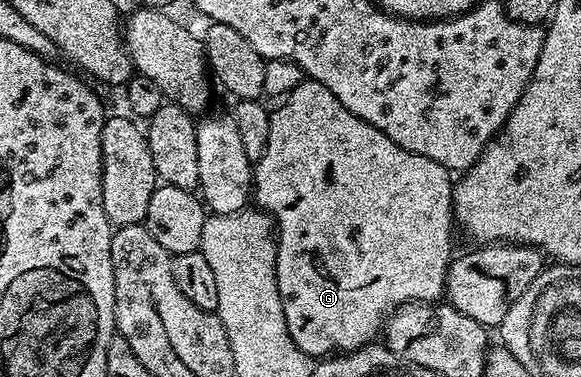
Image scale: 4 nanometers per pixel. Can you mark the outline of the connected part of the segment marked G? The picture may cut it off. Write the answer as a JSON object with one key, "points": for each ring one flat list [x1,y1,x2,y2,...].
{"points":[[304,79,289,96,283,97,281,104,284,104,281,108,271,109,270,142,266,142,262,158,255,161,252,182,255,203,274,218,275,227,278,229,276,281,286,326,298,350,302,350,310,357,327,358,333,353,353,352,364,344,373,343,381,335,386,317,401,304,436,302,445,295,446,274,454,259,454,251,452,252,454,176,438,162,422,158,422,154,406,151,390,138,386,138,386,134,382,134,382,130,378,130,370,122,350,114,350,110,346,110,346,106,342,106,342,102,338,102,338,98,334,98,334,94,330,94,330,90,322,86,322,82]]}

